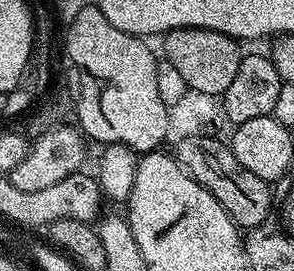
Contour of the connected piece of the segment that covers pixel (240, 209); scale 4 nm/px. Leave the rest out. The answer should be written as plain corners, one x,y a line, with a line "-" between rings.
190,136
179,139
175,146
174,156
183,170
210,191
239,229
254,229
267,218
273,205
271,185
244,168
223,139

